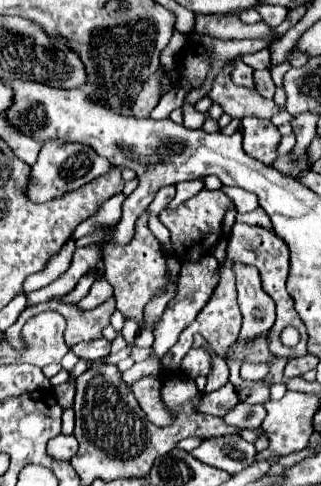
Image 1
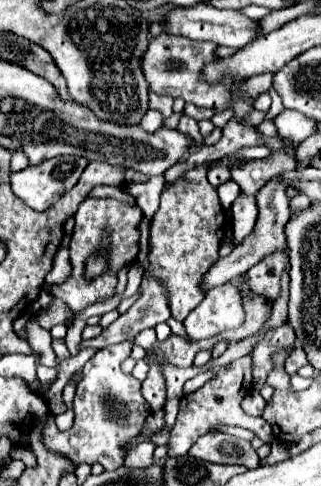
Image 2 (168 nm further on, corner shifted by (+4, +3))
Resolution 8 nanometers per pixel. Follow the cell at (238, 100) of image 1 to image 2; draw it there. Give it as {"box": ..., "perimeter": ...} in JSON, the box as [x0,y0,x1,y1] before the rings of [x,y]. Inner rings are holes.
{"box":[143,33,231,111],"perimeter":[[[163,33],[157,39],[151,39],[143,59],[143,73],[147,77],[149,91],[155,91],[159,95],[169,95],[169,97],[181,97],[185,99],[185,103],[193,103],[197,107],[209,107],[215,111],[229,109],[231,85],[219,83],[217,87],[207,87],[207,83],[201,79],[201,69],[205,69],[205,65],[215,63],[219,59],[215,51],[217,51],[215,43],[183,39],[179,35]]]}

